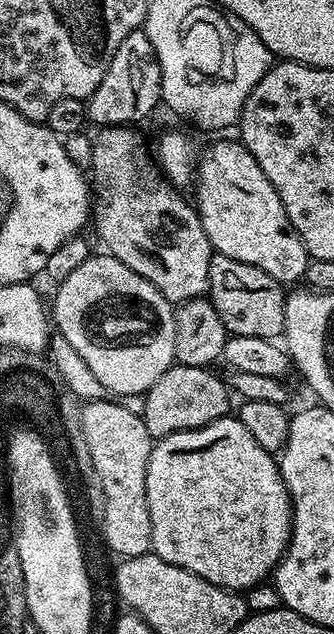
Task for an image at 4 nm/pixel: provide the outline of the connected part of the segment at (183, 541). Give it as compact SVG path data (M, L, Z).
M237 417L217 419L200 429L172 433L168 437L157 440L151 446L150 460L146 466L146 500L148 501L148 517L152 521L152 541L150 542L153 554L158 555L164 561L176 565L180 569L188 569L188 573L196 573L196 577L204 577L217 587L225 587L226 590L235 593L246 593L249 587L254 587L262 578L273 572L274 566L282 560L282 554L286 546L290 544L290 526L294 512L290 509L290 494L282 480L282 474L278 472L275 456L262 448L260 441L244 429L244 425Z

